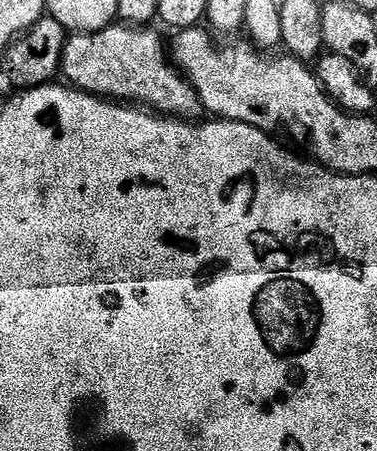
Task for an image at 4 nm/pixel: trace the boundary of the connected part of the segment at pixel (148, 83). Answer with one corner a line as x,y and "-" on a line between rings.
112,24
101,28
92,34
72,33
67,39
61,56
59,69
62,77
77,90
86,90
88,94
98,94
100,98
118,100
124,104
138,104
152,112
164,116
182,118
184,120
199,120
205,111
197,92
192,88
189,79
184,78
169,57
165,38
155,30
147,30
143,24

